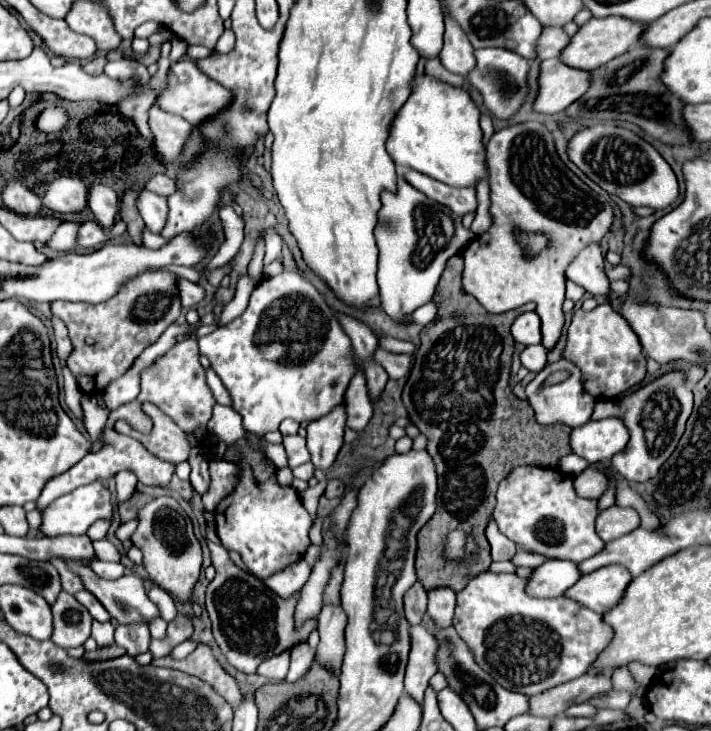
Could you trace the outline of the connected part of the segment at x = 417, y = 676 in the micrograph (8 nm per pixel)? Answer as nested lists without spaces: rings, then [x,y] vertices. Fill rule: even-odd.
[[[420,624],[410,626],[410,634],[412,634],[412,654],[408,656],[408,666],[404,677],[404,692],[422,702],[424,698],[424,690],[428,688],[428,680],[436,674],[436,664],[434,660],[434,636],[428,634],[428,630]]]

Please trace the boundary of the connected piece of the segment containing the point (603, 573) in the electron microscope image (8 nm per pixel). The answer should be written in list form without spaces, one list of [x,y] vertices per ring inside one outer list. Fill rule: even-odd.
[[[604,566],[584,574],[580,582],[568,590],[566,598],[572,598],[594,612],[604,614],[622,598],[630,580],[632,576],[624,566]]]

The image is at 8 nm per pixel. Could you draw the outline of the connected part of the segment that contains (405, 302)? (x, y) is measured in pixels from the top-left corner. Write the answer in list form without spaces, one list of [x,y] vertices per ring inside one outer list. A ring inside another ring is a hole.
[[[398,176],[398,182],[396,182],[396,190],[390,192],[390,190],[382,190],[380,194],[382,198],[382,208],[378,212],[378,226],[374,230],[374,236],[376,236],[376,242],[378,242],[378,248],[380,248],[380,262],[378,262],[378,298],[380,298],[380,306],[384,308],[384,312],[394,318],[396,322],[402,322],[402,318],[406,314],[410,314],[412,310],[416,310],[418,306],[424,306],[426,302],[432,300],[434,296],[434,290],[436,290],[436,284],[440,280],[440,274],[446,266],[446,260],[454,254],[460,254],[466,244],[474,238],[474,234],[466,228],[460,226],[460,218],[456,216],[456,236],[452,236],[446,246],[440,248],[440,252],[436,252],[436,256],[432,258],[430,264],[426,264],[424,268],[418,268],[414,262],[412,262],[412,254],[416,250],[416,244],[418,244],[418,236],[416,236],[416,228],[410,226],[414,224],[414,208],[418,204],[426,204],[430,202],[420,190],[412,188],[404,176]]]

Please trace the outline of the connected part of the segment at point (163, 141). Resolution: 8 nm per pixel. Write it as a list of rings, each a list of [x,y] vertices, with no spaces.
[[[152,106],[148,110],[148,122],[154,134],[156,150],[162,152],[166,160],[174,160],[176,154],[182,150],[188,134],[192,132],[192,124],[176,114],[160,110],[158,106]]]

